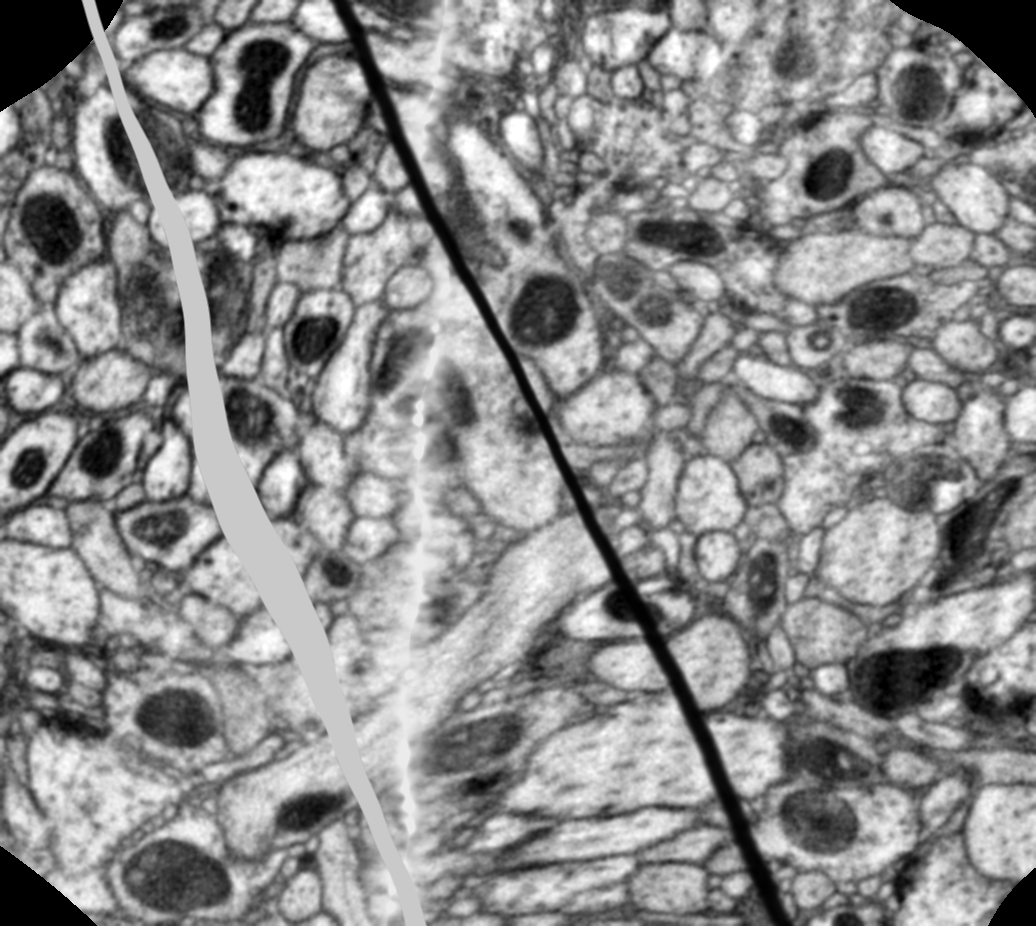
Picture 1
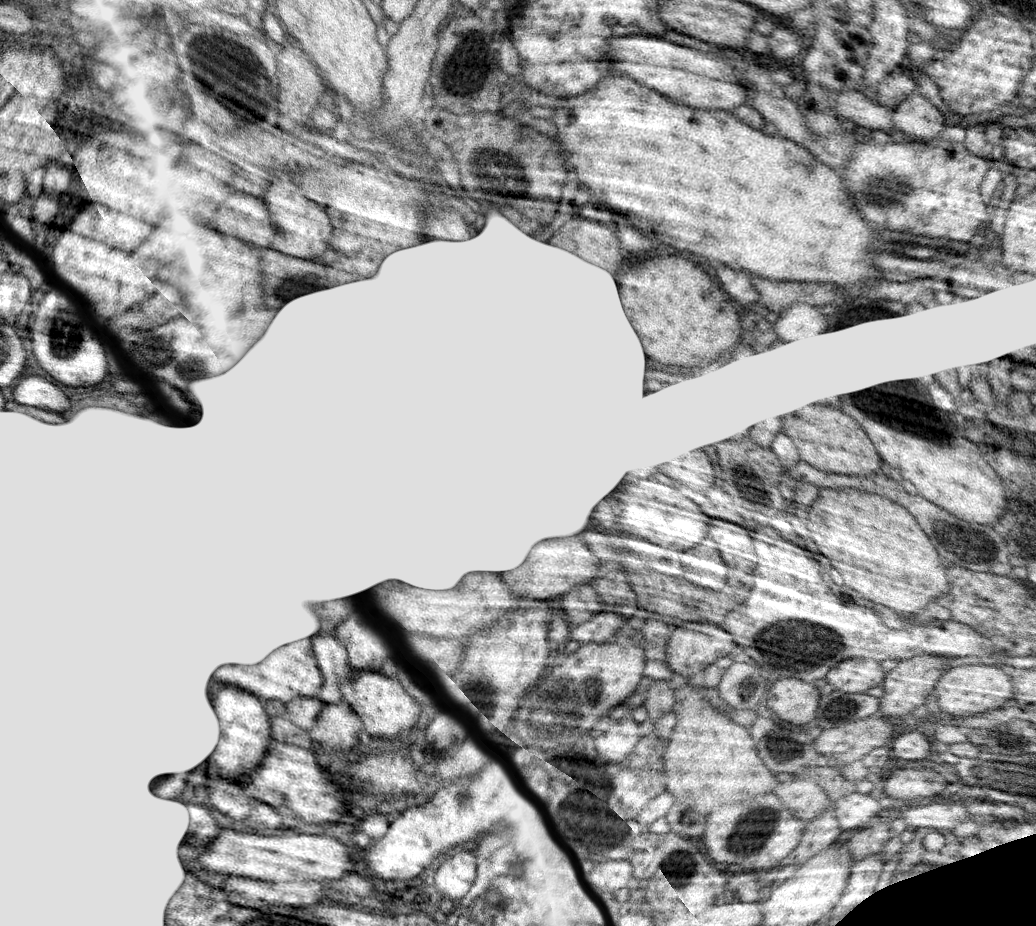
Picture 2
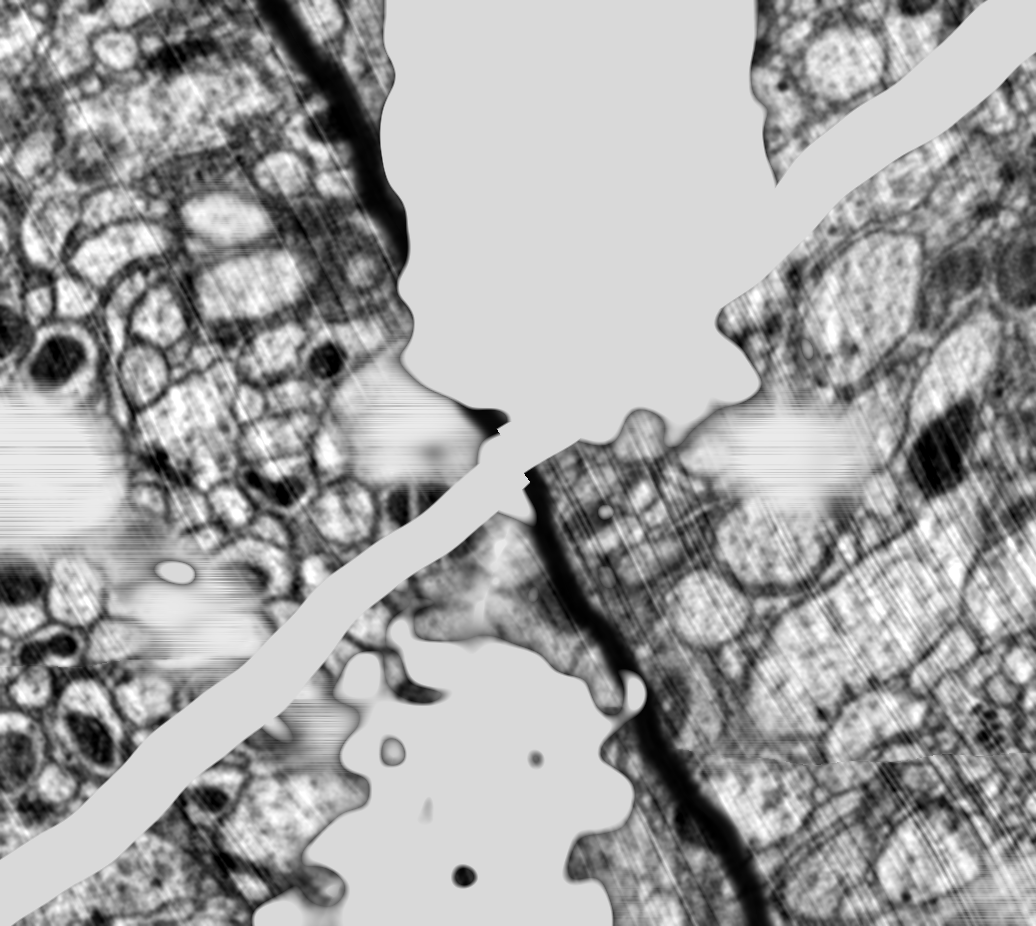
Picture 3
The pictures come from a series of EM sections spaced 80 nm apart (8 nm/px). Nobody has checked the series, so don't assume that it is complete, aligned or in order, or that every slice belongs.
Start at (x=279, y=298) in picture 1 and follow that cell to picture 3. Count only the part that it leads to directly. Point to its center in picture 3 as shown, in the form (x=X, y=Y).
(x=231, y=509)

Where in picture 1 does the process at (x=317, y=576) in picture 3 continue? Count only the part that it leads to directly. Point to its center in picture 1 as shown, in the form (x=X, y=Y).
(x=280, y=479)

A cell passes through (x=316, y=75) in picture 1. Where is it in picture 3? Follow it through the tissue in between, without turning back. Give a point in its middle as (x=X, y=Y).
(x=141, y=369)

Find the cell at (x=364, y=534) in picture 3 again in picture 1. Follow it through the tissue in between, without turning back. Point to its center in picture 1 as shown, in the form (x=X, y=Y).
(x=338, y=394)

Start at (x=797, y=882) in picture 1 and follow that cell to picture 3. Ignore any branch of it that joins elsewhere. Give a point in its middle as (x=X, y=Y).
(x=1020, y=665)

